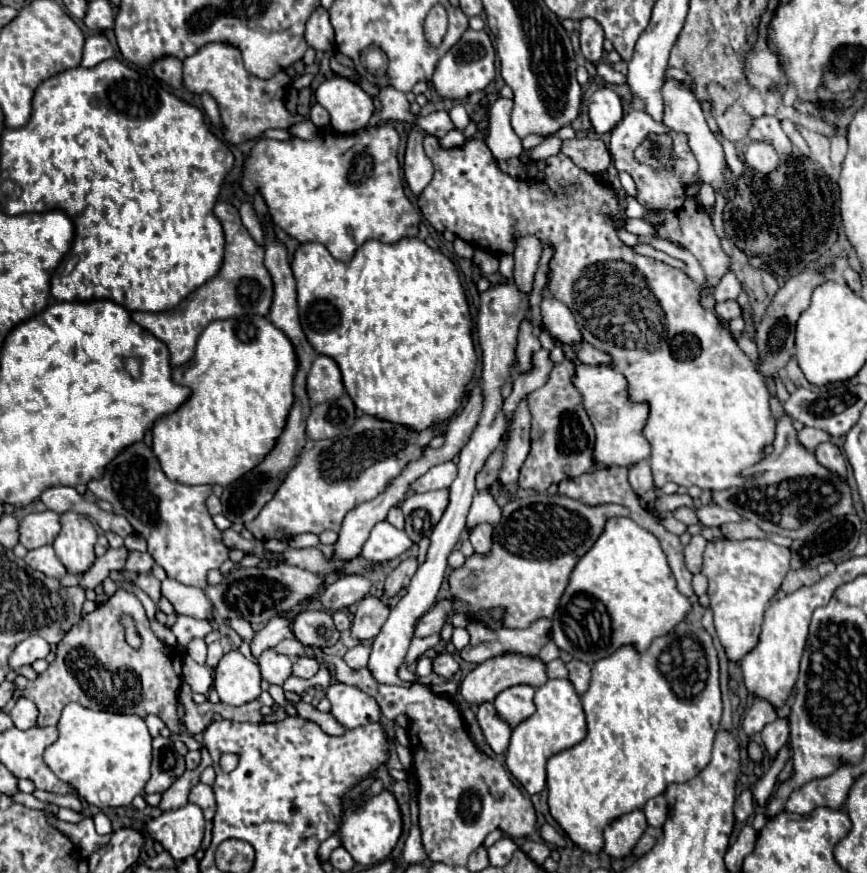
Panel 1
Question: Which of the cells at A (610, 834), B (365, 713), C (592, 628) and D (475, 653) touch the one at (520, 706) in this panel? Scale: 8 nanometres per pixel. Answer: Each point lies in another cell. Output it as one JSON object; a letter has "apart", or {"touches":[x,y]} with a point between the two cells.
{"A":"apart","B":"apart","C":"apart","D":"apart"}

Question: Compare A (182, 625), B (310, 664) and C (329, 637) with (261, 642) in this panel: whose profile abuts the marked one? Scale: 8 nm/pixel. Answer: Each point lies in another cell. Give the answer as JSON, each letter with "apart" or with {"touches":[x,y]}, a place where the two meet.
{"A":"apart","B":"apart","C":{"touches":[290,627]}}

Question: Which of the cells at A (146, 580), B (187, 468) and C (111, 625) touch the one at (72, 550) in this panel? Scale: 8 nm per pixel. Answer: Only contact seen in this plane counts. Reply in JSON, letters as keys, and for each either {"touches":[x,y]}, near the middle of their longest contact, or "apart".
{"A":"apart","B":"apart","C":"apart"}

